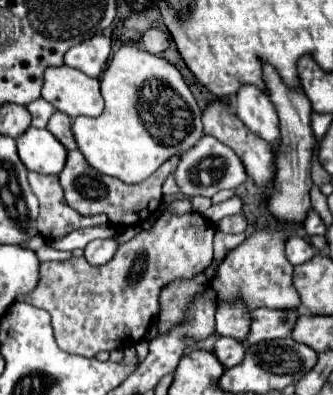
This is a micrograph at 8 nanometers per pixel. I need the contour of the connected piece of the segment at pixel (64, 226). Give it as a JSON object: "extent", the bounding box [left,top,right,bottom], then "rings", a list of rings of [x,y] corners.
{"extent":[29,172,107,240],"rings":[[[29,172],[29,184],[33,194],[39,198],[39,232],[47,240],[57,240],[69,232],[85,226],[107,224],[107,216],[81,216],[63,200],[63,190],[59,188],[57,176],[43,176]]]}

